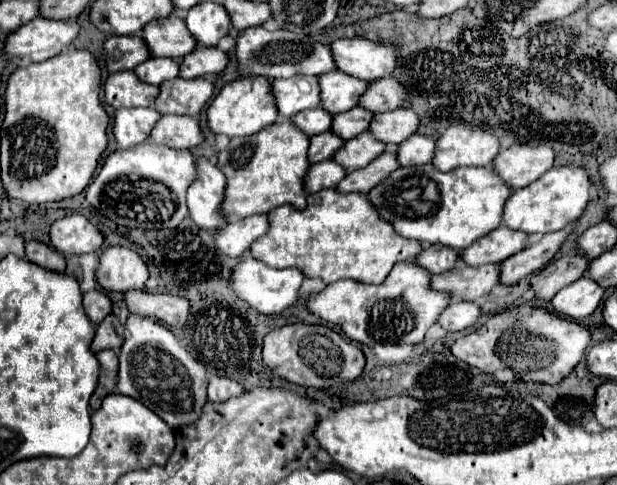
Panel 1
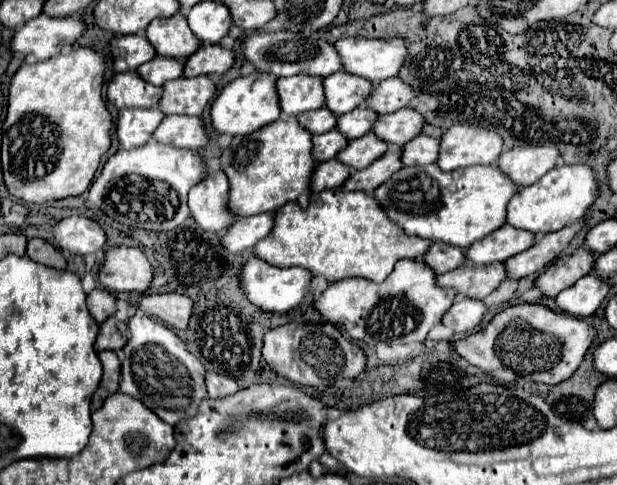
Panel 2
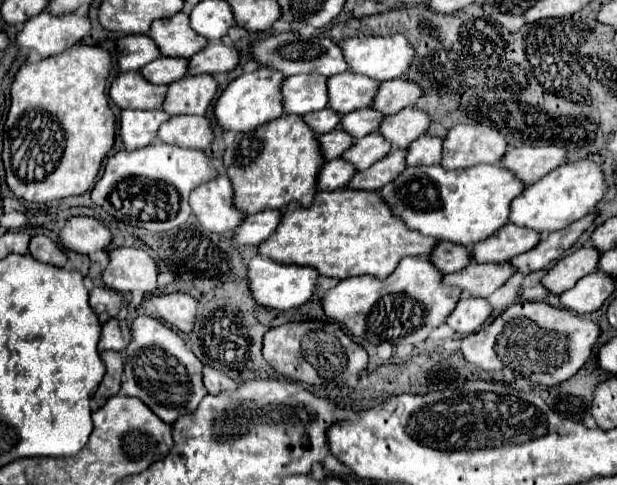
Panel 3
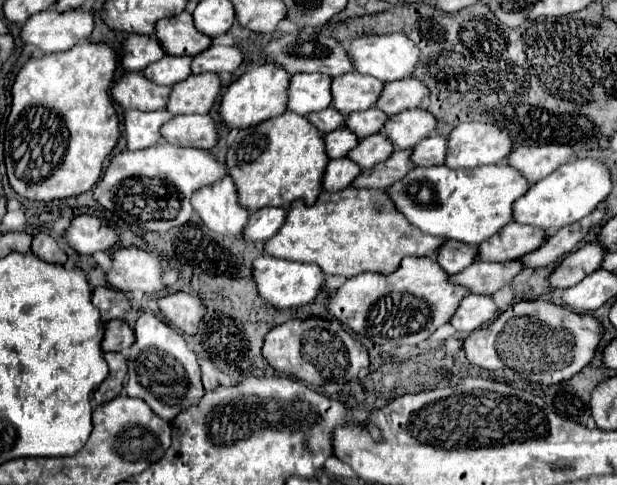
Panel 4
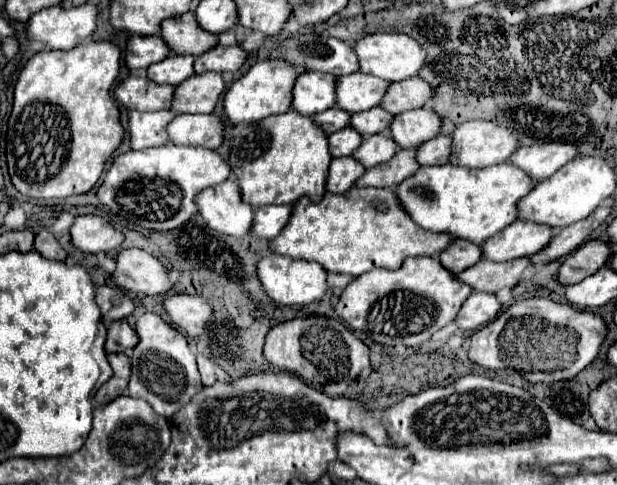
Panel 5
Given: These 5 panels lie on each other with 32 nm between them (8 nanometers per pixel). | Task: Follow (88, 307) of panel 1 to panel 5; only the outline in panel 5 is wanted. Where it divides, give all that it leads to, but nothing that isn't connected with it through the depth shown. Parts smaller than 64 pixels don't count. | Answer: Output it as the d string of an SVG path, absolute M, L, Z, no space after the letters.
M100 286L96 290L96 304L102 312L102 320L106 326L114 320L122 320L134 310L134 304L128 294L116 286Z

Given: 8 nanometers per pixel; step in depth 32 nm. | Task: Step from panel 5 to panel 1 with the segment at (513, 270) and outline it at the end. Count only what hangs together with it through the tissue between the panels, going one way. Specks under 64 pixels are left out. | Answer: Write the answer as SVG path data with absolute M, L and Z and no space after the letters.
M456 264L456 268L436 274L430 278L430 286L438 292L450 294L456 300L476 300L486 296L498 284L498 266L484 264L470 268L466 264Z

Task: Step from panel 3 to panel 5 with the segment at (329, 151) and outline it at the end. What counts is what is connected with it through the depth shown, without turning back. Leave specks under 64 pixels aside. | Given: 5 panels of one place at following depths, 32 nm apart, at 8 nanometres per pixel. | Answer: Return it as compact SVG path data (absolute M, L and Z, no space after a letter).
M342 128L334 134L328 134L328 146L330 146L332 158L350 156L360 146L360 142L362 142L362 136L352 128Z

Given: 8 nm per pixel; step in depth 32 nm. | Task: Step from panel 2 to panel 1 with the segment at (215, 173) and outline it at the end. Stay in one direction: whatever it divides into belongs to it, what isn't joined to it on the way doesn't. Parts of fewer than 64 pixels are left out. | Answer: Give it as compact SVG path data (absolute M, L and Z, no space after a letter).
M198 156L194 164L196 164L196 178L186 192L186 206L190 218L200 228L218 228L218 224L226 222L226 218L222 218L222 214L218 212L224 196L226 178L204 156Z

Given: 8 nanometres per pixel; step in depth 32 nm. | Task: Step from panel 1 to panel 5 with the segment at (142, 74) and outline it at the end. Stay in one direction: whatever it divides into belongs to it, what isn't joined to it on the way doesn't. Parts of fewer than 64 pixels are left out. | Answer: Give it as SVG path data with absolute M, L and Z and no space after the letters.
M170 54L164 60L152 64L146 68L146 76L156 82L156 84L170 84L176 86L182 80L190 78L194 74L192 70L192 62L194 56L178 56L178 54Z

